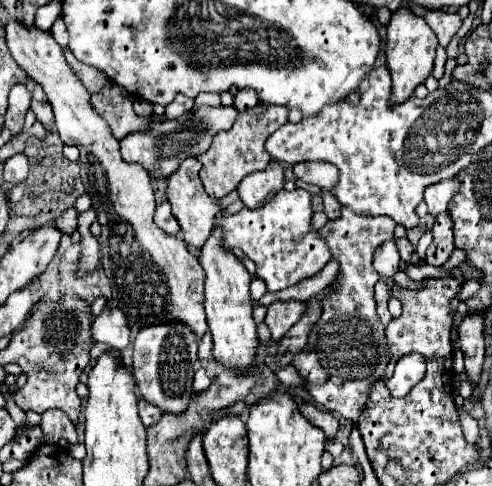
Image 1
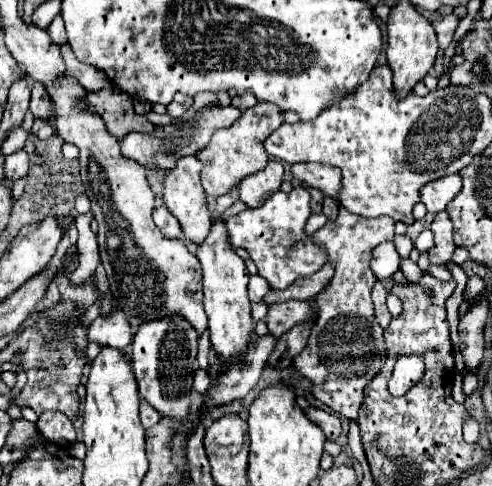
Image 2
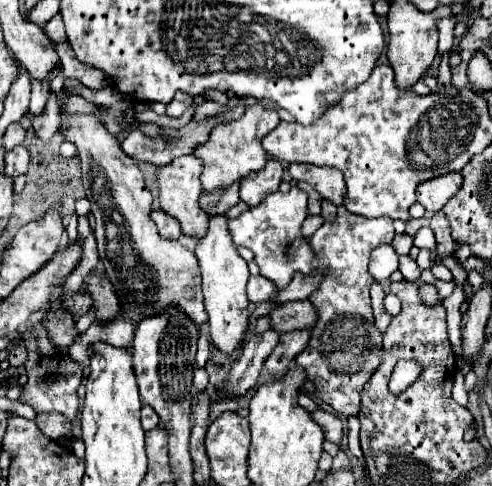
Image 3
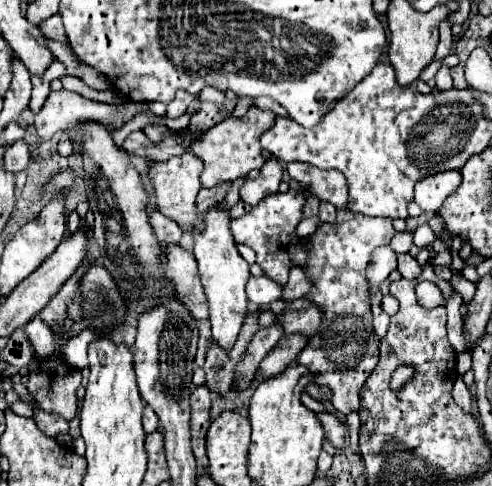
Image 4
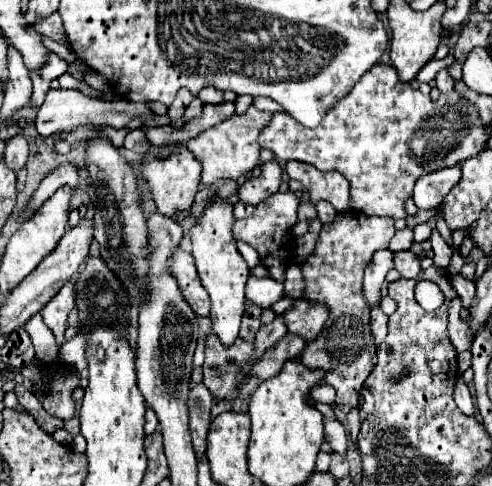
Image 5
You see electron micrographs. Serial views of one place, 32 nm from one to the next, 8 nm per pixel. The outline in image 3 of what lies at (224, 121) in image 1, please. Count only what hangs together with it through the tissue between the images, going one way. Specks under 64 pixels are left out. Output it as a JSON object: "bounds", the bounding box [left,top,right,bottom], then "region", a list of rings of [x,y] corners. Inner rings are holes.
{"bounds":[122,104,246,166],"region":[[[236,104],[232,110],[222,112],[216,120],[212,120],[208,124],[192,124],[190,122],[186,128],[180,128],[180,130],[166,128],[156,140],[148,138],[140,130],[138,132],[130,132],[126,136],[126,140],[122,142],[122,150],[128,156],[146,160],[146,162],[150,162],[154,166],[170,164],[172,158],[176,158],[176,156],[192,154],[194,148],[208,138],[210,130],[216,124],[222,124],[222,122],[228,122],[228,120],[236,120],[244,112],[246,112],[246,106],[244,104]]]}

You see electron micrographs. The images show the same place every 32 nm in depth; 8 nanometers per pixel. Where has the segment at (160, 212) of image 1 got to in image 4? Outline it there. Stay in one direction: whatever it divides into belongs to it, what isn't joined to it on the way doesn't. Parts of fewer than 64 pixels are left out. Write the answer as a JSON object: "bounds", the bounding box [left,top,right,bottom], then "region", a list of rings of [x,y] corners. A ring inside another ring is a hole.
{"bounds":[150,212,182,244],"region":[[[152,212],[150,224],[152,224],[152,230],[156,232],[156,240],[160,240],[160,244],[178,244],[180,242],[182,228],[174,220],[162,216],[160,212]]]}

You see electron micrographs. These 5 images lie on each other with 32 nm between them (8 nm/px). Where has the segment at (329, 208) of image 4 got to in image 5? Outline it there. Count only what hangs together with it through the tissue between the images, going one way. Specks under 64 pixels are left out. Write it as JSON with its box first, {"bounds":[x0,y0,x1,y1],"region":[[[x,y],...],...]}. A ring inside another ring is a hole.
{"bounds":[316,202,336,222],"region":[[[318,202],[316,204],[316,210],[318,210],[318,220],[320,222],[332,222],[334,218],[336,218],[336,210],[334,210],[334,206],[332,204],[328,204],[328,202]]]}

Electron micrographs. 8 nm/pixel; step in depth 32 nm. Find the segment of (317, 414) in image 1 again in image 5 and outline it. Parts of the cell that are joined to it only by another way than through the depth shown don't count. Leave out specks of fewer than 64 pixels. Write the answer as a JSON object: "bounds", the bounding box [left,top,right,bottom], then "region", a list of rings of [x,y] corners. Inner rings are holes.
{"bounds":[324,418,348,458],"region":[[[326,418],[326,420],[324,420],[324,430],[326,430],[326,440],[328,440],[328,444],[332,446],[332,450],[334,450],[338,456],[346,458],[346,454],[348,454],[348,438],[346,438],[344,426],[342,426],[338,420]]]}

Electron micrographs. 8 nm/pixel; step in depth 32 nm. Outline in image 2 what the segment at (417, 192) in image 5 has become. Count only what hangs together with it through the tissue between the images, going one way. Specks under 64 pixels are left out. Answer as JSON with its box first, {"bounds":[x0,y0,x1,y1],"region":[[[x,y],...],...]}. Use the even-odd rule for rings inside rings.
{"bounds":[420,174,462,214],"region":[[[458,174],[444,176],[444,180],[434,180],[420,188],[420,202],[428,208],[430,214],[436,214],[446,208],[446,204],[460,192],[462,178]]]}

